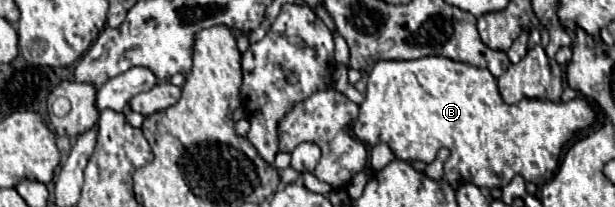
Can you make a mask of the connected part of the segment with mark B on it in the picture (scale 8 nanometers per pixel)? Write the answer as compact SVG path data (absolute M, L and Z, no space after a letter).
M420 57L412 61L376 61L370 69L366 81L366 97L360 103L360 113L356 123L352 123L352 133L358 141L374 147L386 143L396 159L402 161L434 161L440 147L450 149L450 157L444 165L444 177L448 173L448 183L458 189L462 181L474 183L478 187L504 187L514 175L522 175L524 181L544 185L554 177L560 163L562 149L574 131L584 129L594 123L592 107L576 97L568 103L554 103L546 99L522 99L516 105L506 105L498 93L496 79L488 69L452 61L448 57Z

